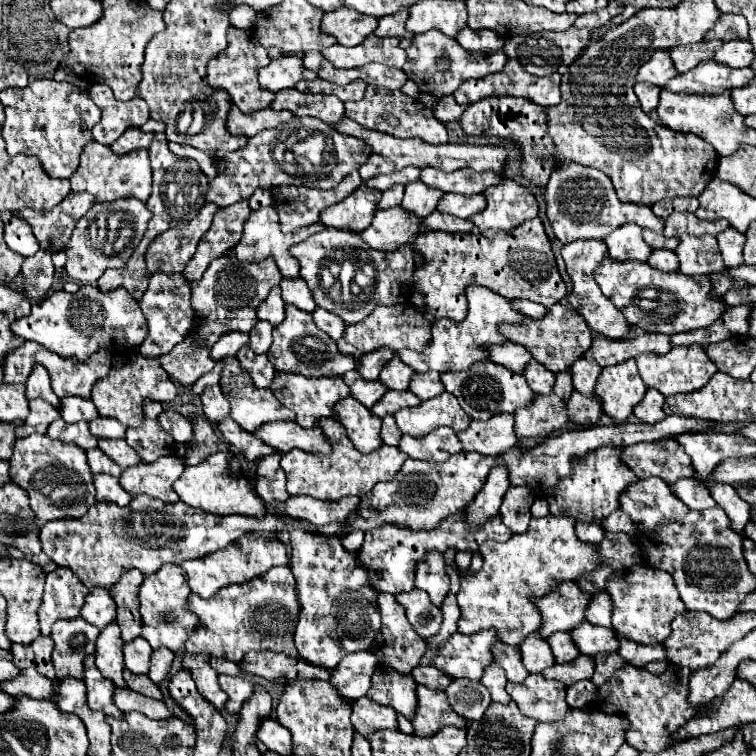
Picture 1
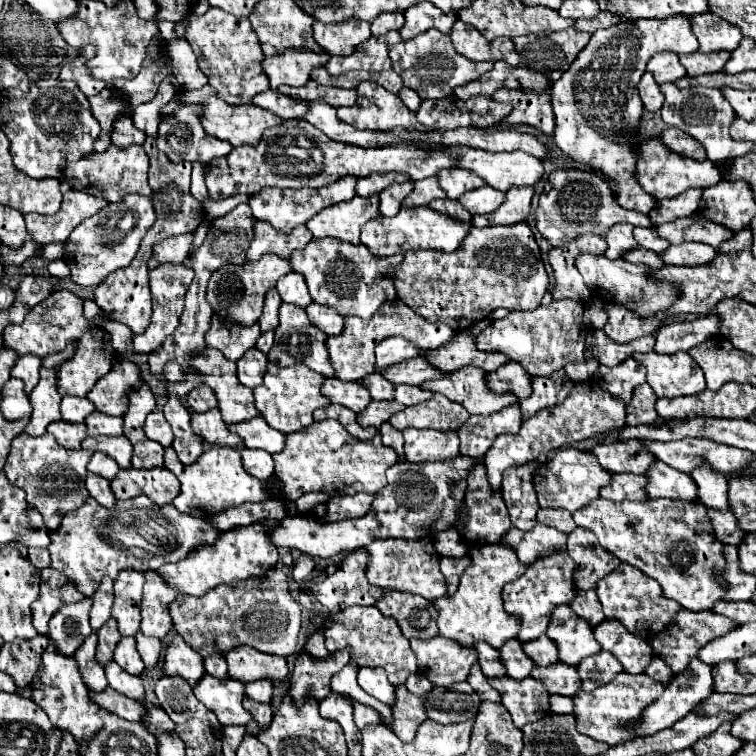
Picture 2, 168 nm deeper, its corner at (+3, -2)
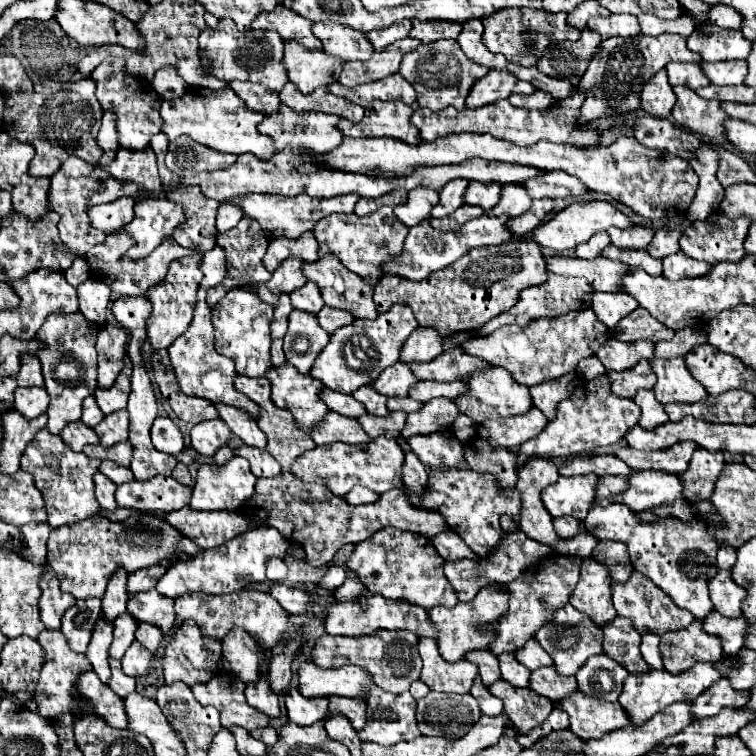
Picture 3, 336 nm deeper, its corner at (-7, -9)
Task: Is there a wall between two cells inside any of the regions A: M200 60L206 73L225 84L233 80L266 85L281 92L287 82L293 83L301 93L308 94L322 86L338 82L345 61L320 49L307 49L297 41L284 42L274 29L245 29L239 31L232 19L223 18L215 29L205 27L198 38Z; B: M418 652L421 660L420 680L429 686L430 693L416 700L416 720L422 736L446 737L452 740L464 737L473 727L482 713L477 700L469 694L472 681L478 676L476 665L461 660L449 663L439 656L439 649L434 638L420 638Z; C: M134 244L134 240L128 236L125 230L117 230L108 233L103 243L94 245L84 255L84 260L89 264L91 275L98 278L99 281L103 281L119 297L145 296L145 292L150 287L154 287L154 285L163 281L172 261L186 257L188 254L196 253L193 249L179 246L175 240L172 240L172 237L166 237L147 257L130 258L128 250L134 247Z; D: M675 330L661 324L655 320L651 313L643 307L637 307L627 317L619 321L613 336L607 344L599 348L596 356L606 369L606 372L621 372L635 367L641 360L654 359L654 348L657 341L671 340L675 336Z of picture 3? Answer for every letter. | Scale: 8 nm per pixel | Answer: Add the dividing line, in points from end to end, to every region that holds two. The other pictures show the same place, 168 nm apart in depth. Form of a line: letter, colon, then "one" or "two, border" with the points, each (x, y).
A: two, border (285, 42), (282, 63), (289, 81)
B: two, border (430, 690), (432, 689), (440, 694), (468, 694)
C: one
D: two, border (613, 334), (619, 340), (625, 342), (646, 339), (653, 344)

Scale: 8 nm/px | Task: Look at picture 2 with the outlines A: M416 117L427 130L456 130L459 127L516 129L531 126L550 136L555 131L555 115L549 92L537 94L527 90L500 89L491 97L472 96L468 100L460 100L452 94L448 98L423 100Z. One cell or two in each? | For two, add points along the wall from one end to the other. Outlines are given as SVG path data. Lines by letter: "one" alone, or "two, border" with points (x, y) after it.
A: two, border (489, 97), (495, 101), (503, 102), (510, 107), (509, 112), (492, 126)

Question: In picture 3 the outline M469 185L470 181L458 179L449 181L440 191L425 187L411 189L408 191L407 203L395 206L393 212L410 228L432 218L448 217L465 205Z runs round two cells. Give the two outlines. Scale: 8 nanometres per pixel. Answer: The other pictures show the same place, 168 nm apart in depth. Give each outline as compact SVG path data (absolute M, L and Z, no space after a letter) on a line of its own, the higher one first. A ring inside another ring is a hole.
M468 180L449 181L443 190L440 190L440 201L432 209L432 218L448 217L456 209L465 205L466 190L469 185Z
M419 187L408 191L407 203L395 206L393 212L404 225L411 228L432 219L432 209L439 201L440 191Z

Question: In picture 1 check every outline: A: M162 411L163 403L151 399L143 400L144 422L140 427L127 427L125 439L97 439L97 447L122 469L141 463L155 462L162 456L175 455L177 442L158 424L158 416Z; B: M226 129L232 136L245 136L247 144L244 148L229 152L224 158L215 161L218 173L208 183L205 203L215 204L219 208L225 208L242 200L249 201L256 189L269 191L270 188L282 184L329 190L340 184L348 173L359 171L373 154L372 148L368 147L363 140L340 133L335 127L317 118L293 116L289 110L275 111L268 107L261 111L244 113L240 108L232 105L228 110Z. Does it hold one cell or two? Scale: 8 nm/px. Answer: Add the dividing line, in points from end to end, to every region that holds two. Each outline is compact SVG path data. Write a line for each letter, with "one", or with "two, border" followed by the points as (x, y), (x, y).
A: two, border (125, 438), (125, 441), (137, 453), (141, 462)
B: two, border (292, 114), (286, 121), (278, 123), (274, 127), (260, 130), (246, 138)

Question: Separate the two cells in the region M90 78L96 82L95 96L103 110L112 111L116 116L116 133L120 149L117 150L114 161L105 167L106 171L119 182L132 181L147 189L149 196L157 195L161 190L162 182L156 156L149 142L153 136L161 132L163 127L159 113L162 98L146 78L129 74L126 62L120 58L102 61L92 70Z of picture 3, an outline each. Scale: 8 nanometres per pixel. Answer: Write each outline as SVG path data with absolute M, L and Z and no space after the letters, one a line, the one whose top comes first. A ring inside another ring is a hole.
M120 58L102 61L90 75L96 82L97 97L104 111L112 111L116 116L116 133L120 147L130 150L142 150L149 146L151 138L161 132L163 121L160 117L162 98L150 81L143 77L134 77L126 69L126 62Z
M150 146L142 150L120 147L114 161L105 168L119 182L132 181L136 185L143 186L149 196L155 196L161 190L162 182L156 156Z

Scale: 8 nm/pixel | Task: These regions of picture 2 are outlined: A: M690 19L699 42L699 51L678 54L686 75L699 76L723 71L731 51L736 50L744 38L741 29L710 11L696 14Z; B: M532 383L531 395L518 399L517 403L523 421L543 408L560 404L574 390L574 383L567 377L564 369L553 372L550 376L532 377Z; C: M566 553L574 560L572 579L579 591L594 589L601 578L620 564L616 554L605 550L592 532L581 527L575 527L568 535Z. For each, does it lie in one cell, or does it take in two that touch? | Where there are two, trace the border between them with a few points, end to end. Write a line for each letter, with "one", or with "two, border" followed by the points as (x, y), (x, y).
A: two, border (699, 51), (707, 52), (724, 49), (729, 53)
B: one
C: one

